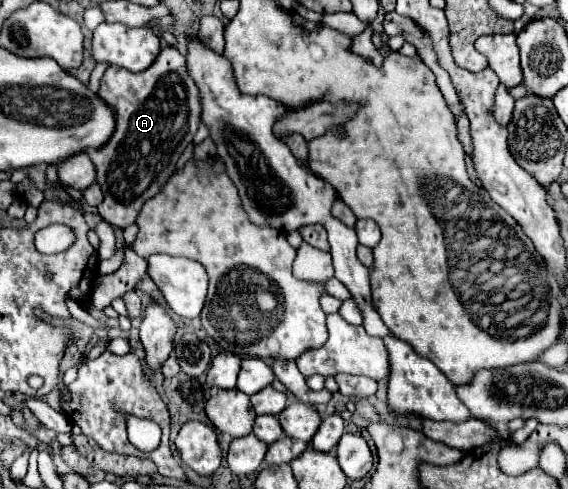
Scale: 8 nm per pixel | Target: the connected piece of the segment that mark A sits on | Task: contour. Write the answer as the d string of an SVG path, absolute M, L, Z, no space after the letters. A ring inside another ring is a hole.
M175 47L163 49L157 63L141 73L111 65L101 79L99 97L115 107L117 129L101 151L87 151L87 155L95 165L97 183L105 195L98 212L105 221L123 230L135 222L141 205L157 195L173 175L179 155L197 133L201 105L197 87L185 71L185 55Z

